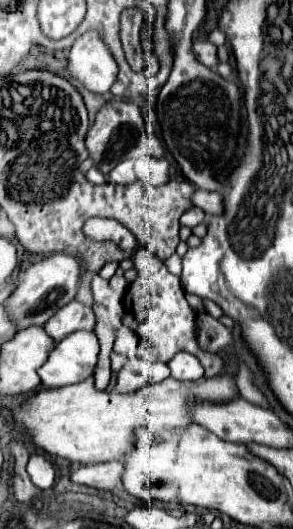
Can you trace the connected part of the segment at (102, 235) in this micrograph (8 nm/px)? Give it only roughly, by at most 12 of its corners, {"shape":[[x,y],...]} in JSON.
{"shape":[[89,218],[93,240],[113,240],[123,250],[137,246],[135,236],[117,220]]}

